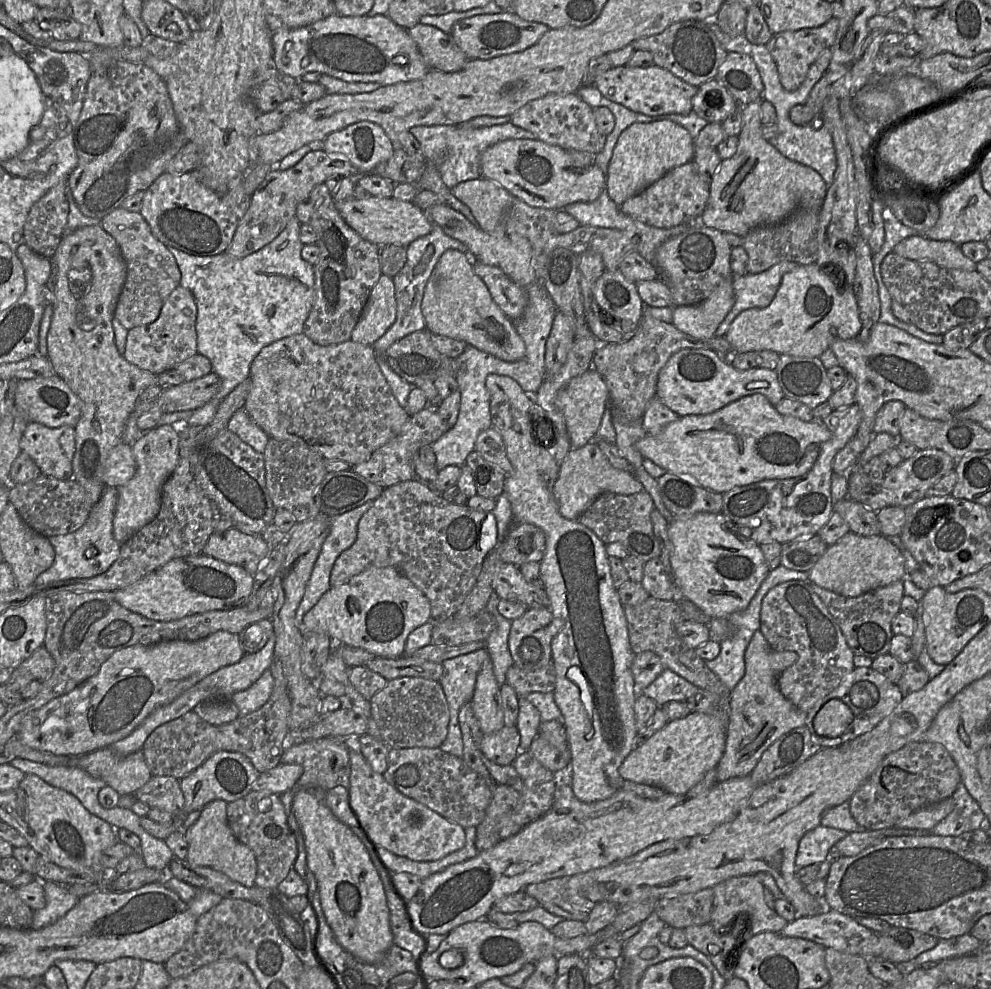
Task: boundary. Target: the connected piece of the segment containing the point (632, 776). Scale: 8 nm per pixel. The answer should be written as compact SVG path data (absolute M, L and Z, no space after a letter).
M691 712L687 716L668 721L666 725L651 737L637 744L619 767L624 780L656 786L666 793L685 795L710 770L715 769L725 749L725 729L713 716Z

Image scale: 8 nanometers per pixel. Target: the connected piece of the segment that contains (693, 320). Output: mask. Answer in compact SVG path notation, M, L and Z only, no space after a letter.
M733 276L721 282L706 300L695 305L673 307L671 324L698 339L714 337L735 303Z

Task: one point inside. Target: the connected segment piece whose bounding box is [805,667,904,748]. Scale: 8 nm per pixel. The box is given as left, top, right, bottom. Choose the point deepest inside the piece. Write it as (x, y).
(870, 696)

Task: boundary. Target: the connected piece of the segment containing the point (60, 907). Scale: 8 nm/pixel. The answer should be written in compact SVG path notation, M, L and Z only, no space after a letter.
M42 881L46 905L33 911L31 928L39 930L53 924L74 907L78 899L63 886L55 882Z

